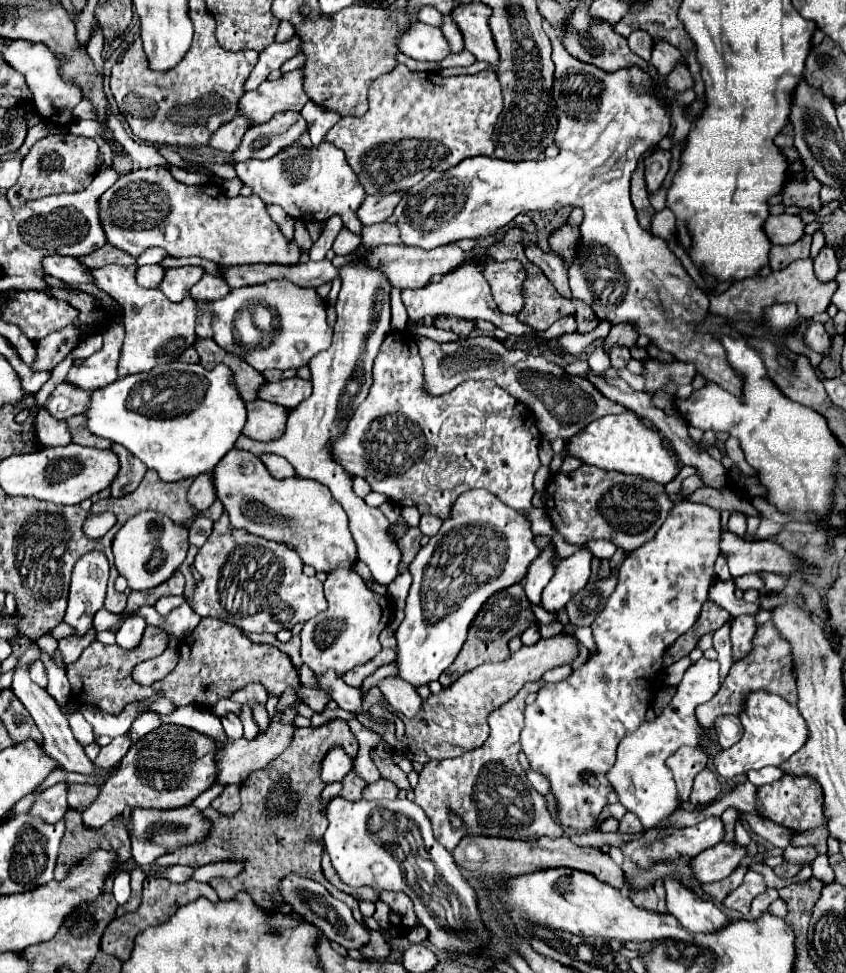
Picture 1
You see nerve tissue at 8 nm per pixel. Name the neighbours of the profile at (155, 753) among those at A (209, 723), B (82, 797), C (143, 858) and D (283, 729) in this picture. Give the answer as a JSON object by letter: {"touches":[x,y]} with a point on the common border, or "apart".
{"A":{"touches":[195,730]},"B":{"touches":[93,802]},"C":{"touches":[161,809]},"D":{"touches":[217,763]}}

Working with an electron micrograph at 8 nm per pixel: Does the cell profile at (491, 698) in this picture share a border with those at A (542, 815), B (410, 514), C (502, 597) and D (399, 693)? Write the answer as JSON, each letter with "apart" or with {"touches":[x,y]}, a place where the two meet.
{"A":{"touches":[487,723]},"B":"apart","C":{"touches":[475,668]},"D":{"touches":[414,715]}}

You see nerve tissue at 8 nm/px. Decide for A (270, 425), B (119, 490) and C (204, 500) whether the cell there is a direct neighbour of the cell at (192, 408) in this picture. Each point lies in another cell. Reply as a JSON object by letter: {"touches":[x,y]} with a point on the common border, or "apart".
{"A":{"touches":[246,418]},"B":{"touches":[132,454]},"C":{"touches":[201,474]}}

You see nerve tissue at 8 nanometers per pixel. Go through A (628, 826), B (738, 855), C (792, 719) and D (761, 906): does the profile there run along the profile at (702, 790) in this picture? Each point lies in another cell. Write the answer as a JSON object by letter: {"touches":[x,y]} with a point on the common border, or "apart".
{"A":"apart","B":"apart","C":{"touches":[715,772]},"D":"apart"}

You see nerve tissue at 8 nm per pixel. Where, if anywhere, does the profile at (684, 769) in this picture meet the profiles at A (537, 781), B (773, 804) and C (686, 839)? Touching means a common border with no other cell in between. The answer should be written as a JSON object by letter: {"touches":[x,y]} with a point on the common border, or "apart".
{"A":"apart","B":"apart","C":"apart"}

